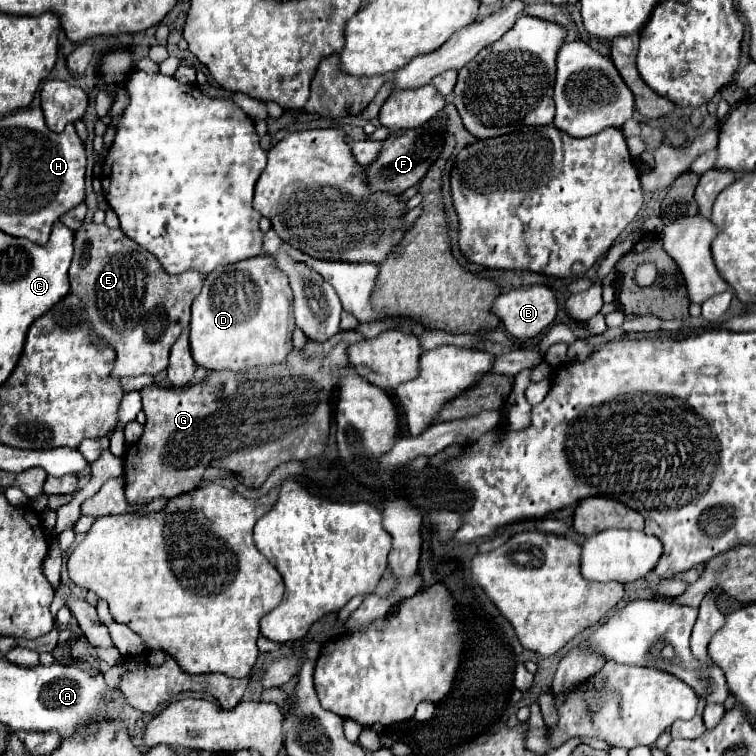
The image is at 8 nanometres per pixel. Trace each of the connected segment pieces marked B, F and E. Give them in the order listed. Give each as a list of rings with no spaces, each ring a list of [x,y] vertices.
[[[527,285],[499,295],[491,311],[501,319],[507,333],[527,341],[543,333],[557,315],[557,301],[549,287]]]
[[[441,115],[419,129],[391,133],[385,141],[381,141],[381,151],[377,159],[365,167],[363,179],[369,185],[369,189],[399,195],[405,189],[413,187],[427,173],[429,165],[439,157],[443,135],[445,135],[445,119]]]
[[[83,223],[75,231],[75,255],[69,267],[69,283],[71,293],[81,299],[81,307],[87,315],[91,333],[107,341],[109,347],[115,349],[117,353],[111,377],[123,379],[123,377],[155,375],[167,369],[169,351],[179,333],[189,325],[191,303],[201,293],[203,275],[199,271],[169,275],[163,271],[163,267],[151,253],[135,245],[135,241],[125,237],[121,229],[109,229],[107,225],[97,223]]]

